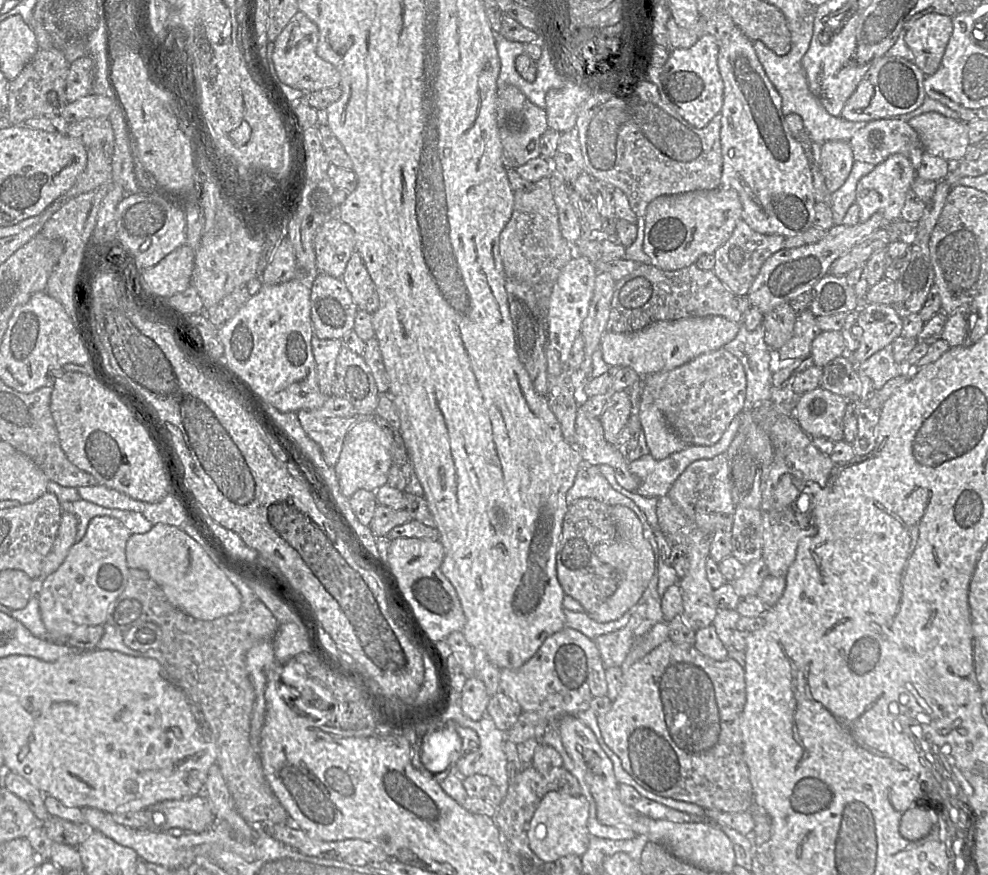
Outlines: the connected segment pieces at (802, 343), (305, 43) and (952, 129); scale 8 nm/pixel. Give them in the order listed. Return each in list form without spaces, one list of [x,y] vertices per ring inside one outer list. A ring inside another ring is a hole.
[[[809,310],[799,313],[792,337],[777,350],[779,360],[784,362],[807,359],[811,353],[811,344],[820,333],[821,330],[816,325],[816,317]]]
[[[298,11],[274,41],[272,62],[276,75],[282,83],[304,93],[340,84],[340,73],[337,68],[316,53],[318,40],[318,27],[303,12]]]
[[[937,112],[919,115],[907,123],[918,134],[926,154],[949,162],[959,162],[971,145],[967,123]]]

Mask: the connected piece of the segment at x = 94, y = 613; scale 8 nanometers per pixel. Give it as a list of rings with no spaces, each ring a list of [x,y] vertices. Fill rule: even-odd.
[[[110,516],[90,520],[83,537],[71,547],[61,566],[43,580],[39,610],[48,641],[67,639],[80,626],[104,626],[112,603],[125,590],[130,568],[125,549],[130,530]]]

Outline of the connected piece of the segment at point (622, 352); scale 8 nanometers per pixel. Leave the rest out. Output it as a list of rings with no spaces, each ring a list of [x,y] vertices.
[[[722,316],[658,321],[635,332],[606,332],[601,338],[598,349],[606,364],[630,367],[641,377],[645,377],[653,373],[673,370],[702,354],[723,348],[736,337],[740,326],[741,323],[731,322]]]

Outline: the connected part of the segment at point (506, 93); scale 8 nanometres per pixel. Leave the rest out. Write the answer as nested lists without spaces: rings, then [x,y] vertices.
[[[508,85],[498,88],[496,118],[503,147],[503,163],[507,169],[515,169],[541,156],[540,137],[548,129],[544,108],[532,103],[517,87]]]

